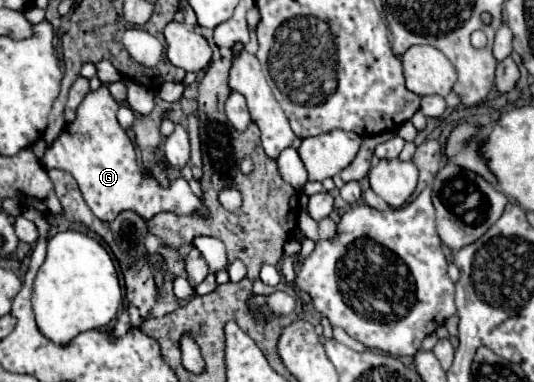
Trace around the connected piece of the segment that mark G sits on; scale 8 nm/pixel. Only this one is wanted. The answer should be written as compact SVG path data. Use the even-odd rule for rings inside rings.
M106 85L98 91L90 91L82 101L76 119L66 125L60 137L46 149L40 165L44 169L68 171L76 179L90 211L108 223L114 221L118 213L128 209L140 213L144 219L152 219L164 211L172 211L176 215L192 215L200 211L202 217L208 217L210 211L190 191L188 181L174 181L170 187L160 187L154 177L142 175L134 157L134 145L130 143L126 131L118 125L118 107L120 105L114 101Z

